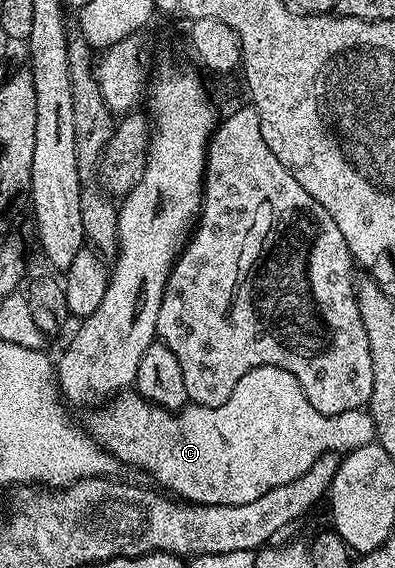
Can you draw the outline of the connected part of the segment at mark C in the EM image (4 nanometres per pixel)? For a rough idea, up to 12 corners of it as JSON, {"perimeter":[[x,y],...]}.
{"perimeter":[[257,366],[221,406],[124,390],[90,435],[189,504],[241,506],[376,439]]}

